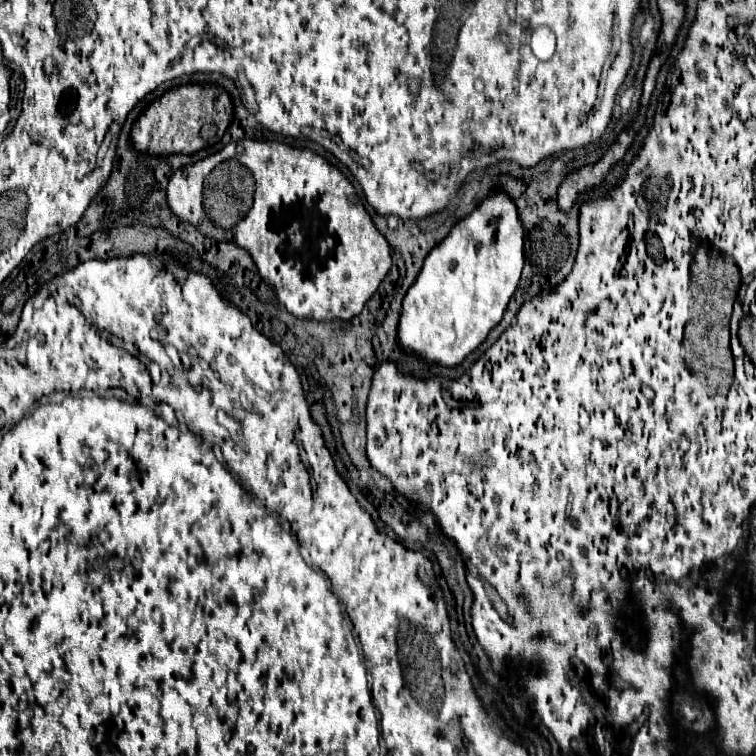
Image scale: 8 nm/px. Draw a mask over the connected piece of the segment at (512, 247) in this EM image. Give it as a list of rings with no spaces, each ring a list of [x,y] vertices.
[[[499,191],[493,197],[481,201],[477,211],[459,221],[451,229],[449,237],[445,237],[425,257],[425,265],[419,277],[403,299],[403,309],[397,323],[397,343],[401,351],[419,357],[427,365],[459,367],[481,343],[485,343],[491,329],[503,319],[503,313],[517,291],[523,261],[523,227],[517,209],[513,201],[503,191]]]

